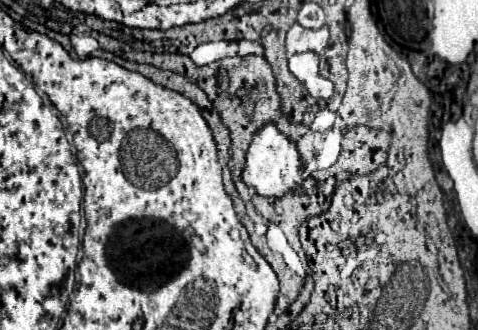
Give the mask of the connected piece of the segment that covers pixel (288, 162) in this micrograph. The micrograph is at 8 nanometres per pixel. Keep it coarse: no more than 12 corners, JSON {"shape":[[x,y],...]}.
{"shape":[[275,125],[253,137],[241,177],[265,197],[305,187],[295,145]]}

